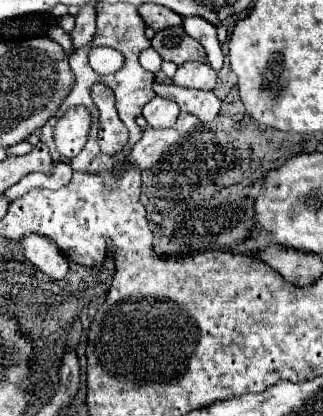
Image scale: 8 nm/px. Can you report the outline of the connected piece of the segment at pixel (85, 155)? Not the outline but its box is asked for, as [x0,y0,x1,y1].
[69,135,127,173]

